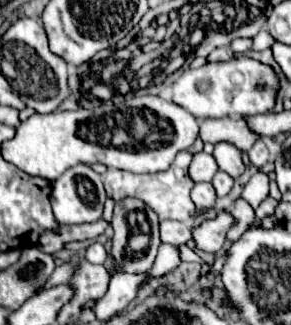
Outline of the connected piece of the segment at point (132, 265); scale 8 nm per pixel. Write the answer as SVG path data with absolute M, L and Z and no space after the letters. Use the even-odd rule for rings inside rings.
M125 197L121 201L115 203L115 209L113 209L113 217L111 217L111 227L115 229L115 235L111 239L111 257L113 257L113 271L111 275L115 273L115 269L121 269L121 271L127 271L127 273L133 273L133 275L139 275L139 273L147 273L155 261L155 255L157 255L157 247L161 245L159 241L159 219L157 215L139 199L135 197ZM131 211L143 211L145 213L145 221L149 223L149 235L151 235L151 241L149 241L149 247L145 251L133 251L129 247L129 237L131 237L131 229L129 229L129 221L127 221L127 213Z

